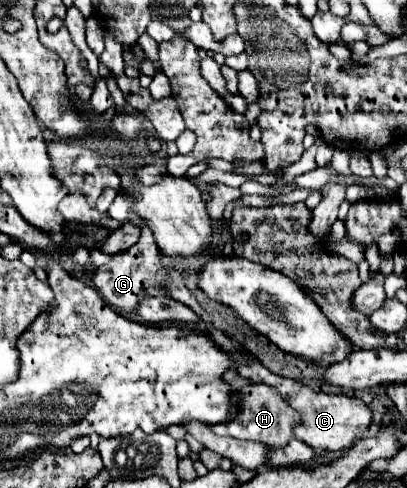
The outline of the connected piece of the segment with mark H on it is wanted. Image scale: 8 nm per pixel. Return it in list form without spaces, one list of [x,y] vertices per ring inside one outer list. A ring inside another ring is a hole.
[[[246,385],[238,397],[234,397],[240,405],[240,411],[236,419],[222,425],[212,425],[214,433],[234,437],[234,439],[248,439],[248,441],[260,441],[268,447],[284,447],[294,437],[294,425],[298,425],[298,413],[286,405],[286,401],[280,397],[280,393],[270,385]]]

